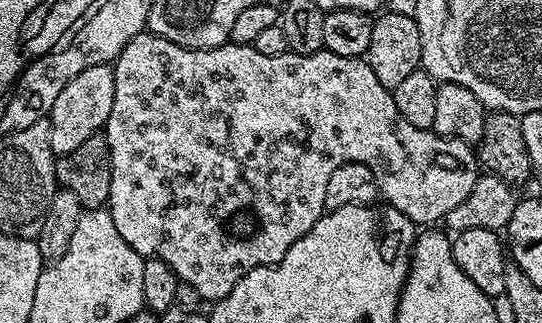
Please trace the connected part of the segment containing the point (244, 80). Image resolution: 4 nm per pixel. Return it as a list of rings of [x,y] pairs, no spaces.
[[[145,31],[134,35],[134,39],[130,39],[130,43],[124,45],[124,49],[116,56],[112,65],[112,74],[114,75],[114,107],[110,107],[110,115],[108,121],[104,124],[103,134],[108,139],[110,147],[110,159],[112,160],[112,174],[110,175],[110,195],[108,196],[108,204],[106,206],[110,216],[114,219],[114,227],[118,227],[118,235],[122,235],[122,239],[126,239],[126,243],[130,243],[130,247],[134,247],[134,251],[138,251],[138,255],[142,258],[157,257],[162,259],[171,269],[176,272],[179,280],[190,283],[190,287],[194,287],[194,291],[198,291],[198,295],[204,297],[205,302],[215,303],[221,301],[226,295],[230,295],[230,291],[234,287],[234,283],[238,283],[238,279],[242,279],[250,271],[254,271],[263,265],[277,265],[286,255],[286,251],[290,251],[290,247],[294,247],[294,243],[298,239],[302,239],[314,227],[314,223],[318,223],[318,219],[323,217],[326,210],[326,183],[330,183],[330,175],[334,175],[334,171],[338,171],[338,167],[342,167],[351,161],[361,161],[364,165],[372,168],[372,174],[378,186],[378,193],[387,204],[392,205],[398,211],[402,211],[402,215],[406,215],[417,227],[432,227],[435,221],[443,222],[450,211],[454,211],[454,207],[458,207],[458,203],[462,203],[462,199],[466,199],[466,195],[470,195],[470,191],[474,187],[478,176],[478,157],[474,152],[473,146],[467,145],[464,141],[459,141],[453,137],[439,137],[433,133],[431,129],[419,129],[413,127],[411,123],[406,123],[406,119],[402,119],[398,115],[398,107],[394,107],[394,99],[392,98],[392,90],[382,87],[382,83],[378,83],[378,75],[374,75],[374,71],[368,65],[367,60],[359,57],[347,57],[346,55],[334,55],[327,51],[311,53],[310,55],[298,55],[291,51],[282,55],[261,55],[261,53],[253,49],[250,45],[219,45],[216,49],[187,49],[178,43],[174,43],[165,37],[159,37],[157,33]]]

